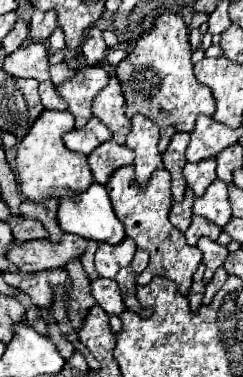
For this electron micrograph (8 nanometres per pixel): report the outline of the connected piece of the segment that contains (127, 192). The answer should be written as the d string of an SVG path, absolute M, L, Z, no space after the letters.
M128 166L128 168L118 168L114 172L112 180L108 180L106 184L106 190L110 194L116 216L126 228L126 234L136 242L140 250L146 250L150 254L150 264L138 276L138 284L146 286L148 282L152 282L154 276L166 276L178 284L180 294L188 296L192 286L192 276L202 262L202 252L196 246L188 246L184 234L176 230L168 220L168 212L172 208L170 186L172 186L170 172L166 168L158 168L152 174L150 184L140 188L136 186L136 180L134 180L134 168Z

